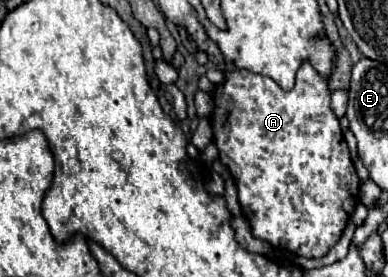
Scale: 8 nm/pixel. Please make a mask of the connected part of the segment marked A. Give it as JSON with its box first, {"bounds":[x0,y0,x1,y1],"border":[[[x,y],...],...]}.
{"bounds":[213,63,359,257],"border":[[[309,63],[299,67],[297,83],[291,91],[283,91],[271,77],[247,69],[229,71],[225,75],[227,81],[213,91],[213,137],[221,163],[229,167],[237,183],[239,203],[251,223],[253,237],[303,257],[323,257],[337,243],[349,215],[359,203],[359,179],[339,121],[329,107],[331,93],[325,79],[321,79]]]}

